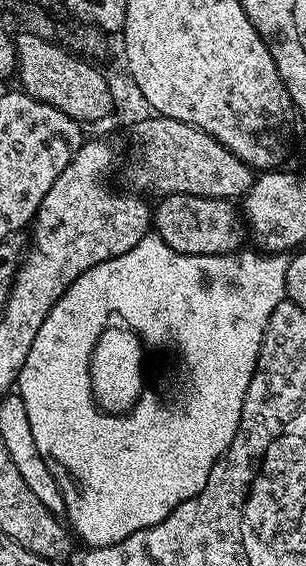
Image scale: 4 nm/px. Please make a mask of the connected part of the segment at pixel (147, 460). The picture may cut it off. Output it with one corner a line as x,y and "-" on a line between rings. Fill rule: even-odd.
148,235
137,243
125,255
117,255
105,263
97,263
85,271
66,291
57,299
57,303
49,311
45,323
41,323
41,331
37,331
37,339
33,339
33,347
25,350
25,356
17,369
17,394
24,400
29,415
30,426
33,429
34,442
41,453
41,459
49,467
53,478
57,481
61,495
66,505
65,517
73,530
74,536
84,541
84,546
100,549
106,545
116,545
142,529
153,527
161,523
161,519
169,516
175,508
189,499
198,497
209,479
209,471
219,462
219,458
226,453
233,443
233,435
237,435
237,427
241,423
241,407
245,403
245,391
249,391
249,383
255,374
255,365
259,361
259,348
263,342
263,332
269,323
269,315
277,307
277,303
285,300
285,267
289,267
287,253
265,253
254,251
236,251
221,255
185,255
173,251
173,247
166,245
158,235
-
107,313
123,313
135,329
143,329
147,337
167,337
171,341
171,351
186,360
186,373
182,375
181,395
177,399
165,403
167,409
155,409
155,421
115,421
113,417
99,417
95,409
91,409
91,393
87,393
87,380
90,378
91,341
95,341
95,333
103,329
103,321
107,321

